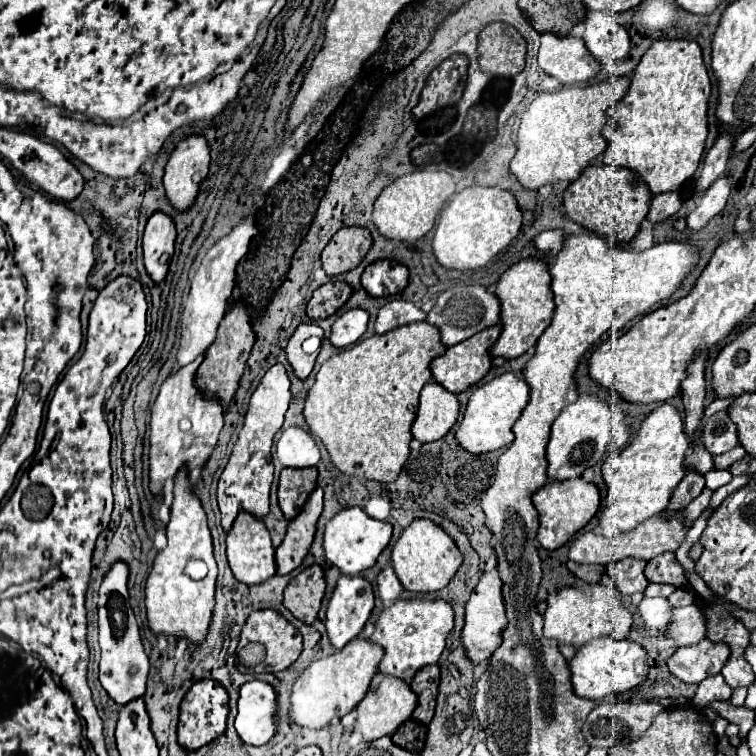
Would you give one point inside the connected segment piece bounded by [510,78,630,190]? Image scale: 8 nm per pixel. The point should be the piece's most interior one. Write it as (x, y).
(560, 134)

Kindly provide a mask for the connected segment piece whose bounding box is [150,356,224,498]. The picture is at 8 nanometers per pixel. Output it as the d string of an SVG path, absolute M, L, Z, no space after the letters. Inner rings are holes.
M198 356L194 364L172 374L162 384L150 410L150 492L154 498L162 496L164 482L176 478L180 468L186 468L188 474L196 468L204 468L224 426L224 410L218 400L206 400L194 386L198 362L202 362L202 356Z

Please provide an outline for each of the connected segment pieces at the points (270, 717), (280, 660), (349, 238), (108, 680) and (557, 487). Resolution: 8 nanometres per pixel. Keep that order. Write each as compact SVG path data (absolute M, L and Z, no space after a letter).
M250 680L238 690L238 714L234 728L242 742L252 746L266 744L276 734L276 690L262 682Z
M258 610L258 612L252 612L248 616L248 620L246 620L244 628L242 628L242 634L240 634L240 648L244 648L248 642L260 642L266 648L266 658L264 658L264 662L260 666L256 666L258 670L240 666L244 672L254 672L254 674L280 672L280 670L286 670L286 652L288 650L290 650L290 664L300 656L300 652L302 652L302 636L290 622L284 624L284 620L286 618L282 614L278 614L278 612L274 612L274 610Z
M348 226L338 230L322 252L322 268L328 276L344 274L356 268L372 246L372 236L366 228Z
M116 562L110 572L106 574L102 586L100 586L100 598L98 598L98 624L100 624L100 672L98 680L102 688L108 692L108 696L118 704L126 706L128 702L142 698L146 690L146 676L148 676L148 656L144 652L144 646L140 642L140 630L138 622L134 618L134 612L128 604L128 566L124 562Z
M582 478L566 480L564 484L546 484L532 496L534 508L538 510L540 528L536 534L536 540L546 550L556 550L564 546L582 526L590 522L590 518L596 514L600 506L600 494L598 488L592 482L584 482Z

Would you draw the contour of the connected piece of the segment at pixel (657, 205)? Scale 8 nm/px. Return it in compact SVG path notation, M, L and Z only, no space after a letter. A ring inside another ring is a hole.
M664 192L652 198L650 204L650 212L648 212L648 220L650 222L664 222L666 218L670 218L672 214L676 214L680 210L682 202L678 192Z

